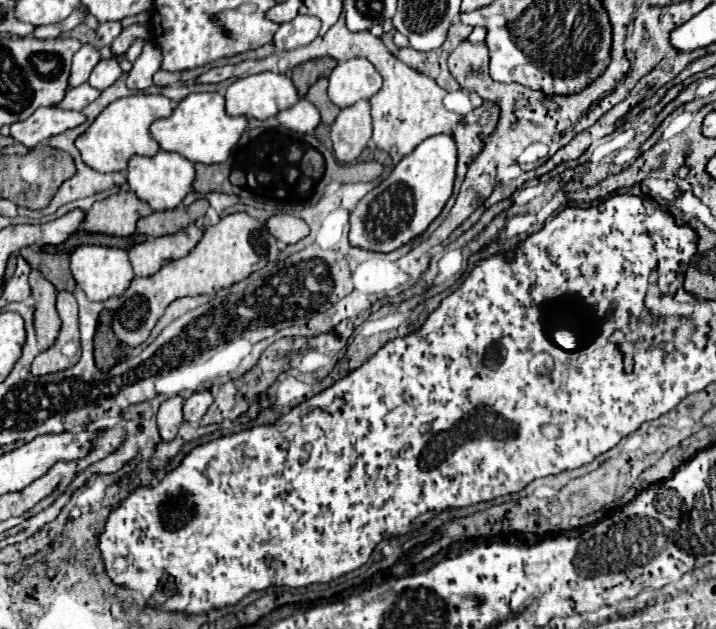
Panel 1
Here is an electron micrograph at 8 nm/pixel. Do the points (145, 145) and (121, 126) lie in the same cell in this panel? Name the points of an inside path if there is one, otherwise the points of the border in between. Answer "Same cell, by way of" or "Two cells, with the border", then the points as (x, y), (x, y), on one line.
Same cell, by way of (133, 135)

